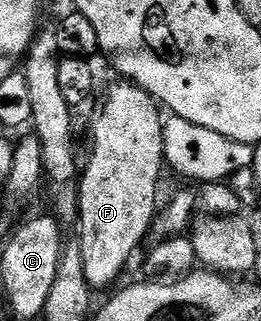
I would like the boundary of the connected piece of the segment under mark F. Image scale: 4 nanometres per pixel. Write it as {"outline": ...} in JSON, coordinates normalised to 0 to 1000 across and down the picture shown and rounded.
{"outline":[[[448,246],[402,290],[387,343],[356,364],[341,414],[356,424],[356,467],[341,505],[318,514],[303,551],[303,704],[310,701],[310,791],[326,866],[345,900],[383,907],[433,888],[464,863],[479,822],[540,763],[540,748],[575,735],[586,679],[609,660],[602,639],[602,573],[625,530],[625,352],[602,312],[506,252]]]}

